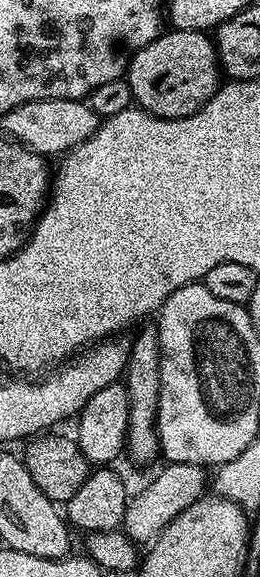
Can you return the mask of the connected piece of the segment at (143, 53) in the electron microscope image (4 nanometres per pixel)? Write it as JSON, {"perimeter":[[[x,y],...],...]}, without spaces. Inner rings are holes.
{"perimeter":[[[169,29],[132,55],[127,68],[127,78],[133,94],[133,103],[142,111],[157,115],[161,119],[182,119],[194,115],[216,93],[223,82],[223,72],[217,61],[214,40],[206,32]]]}

